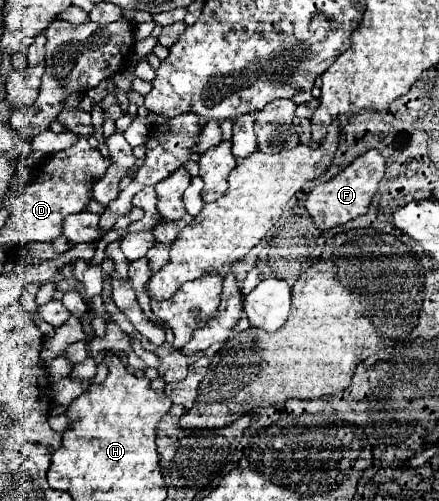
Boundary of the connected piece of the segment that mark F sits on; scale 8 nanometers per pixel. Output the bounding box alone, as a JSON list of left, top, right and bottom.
[305,149,385,231]

